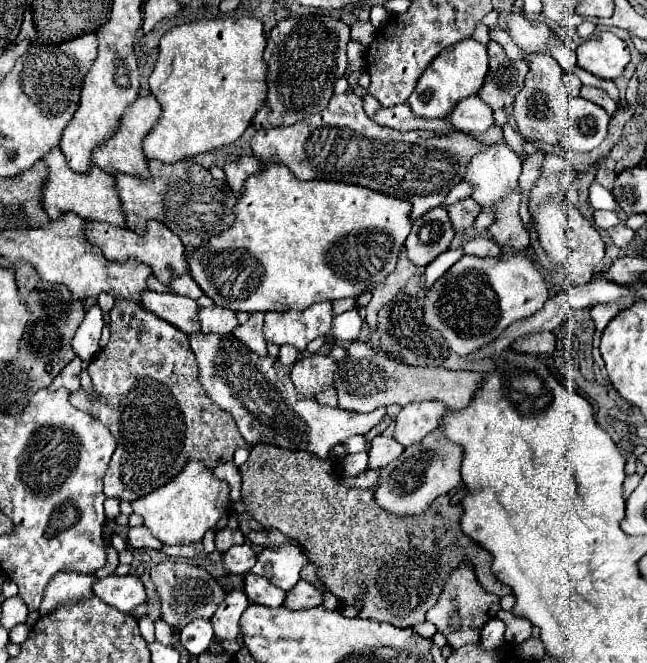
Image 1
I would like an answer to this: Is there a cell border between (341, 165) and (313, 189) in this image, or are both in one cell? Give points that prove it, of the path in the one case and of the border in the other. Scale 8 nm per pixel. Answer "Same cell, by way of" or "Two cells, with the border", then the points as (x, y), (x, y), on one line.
Two cells, with the border (266, 163), (271, 160), (282, 162), (300, 180), (345, 182), (346, 184), (363, 186), (387, 196)

